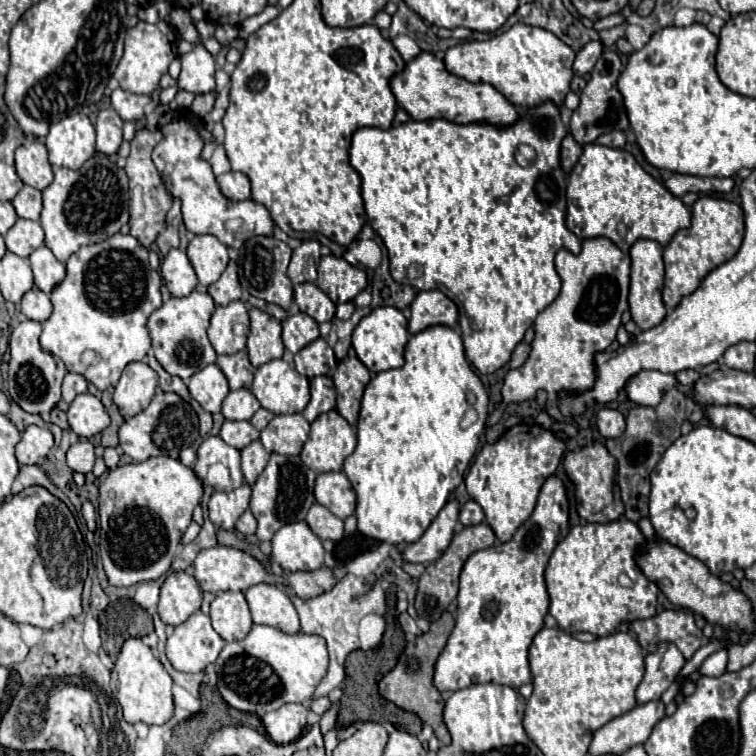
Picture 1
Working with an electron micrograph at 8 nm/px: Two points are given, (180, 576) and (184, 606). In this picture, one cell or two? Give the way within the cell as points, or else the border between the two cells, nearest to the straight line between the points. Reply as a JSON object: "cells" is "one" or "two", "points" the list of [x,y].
{"cells":"one","points":[[189,588],[182,604]]}

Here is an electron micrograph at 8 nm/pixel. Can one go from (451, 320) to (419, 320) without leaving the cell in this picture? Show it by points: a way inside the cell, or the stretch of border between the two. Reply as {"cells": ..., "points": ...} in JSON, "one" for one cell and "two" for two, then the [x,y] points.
{"cells":"one","points":[[435,319]]}

